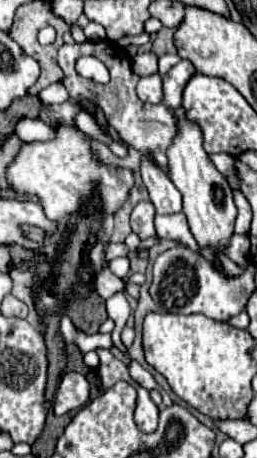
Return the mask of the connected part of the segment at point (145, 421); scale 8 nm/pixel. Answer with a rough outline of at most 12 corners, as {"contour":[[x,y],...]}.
{"contour":[[140,388],[140,430],[158,428],[158,406]]}

